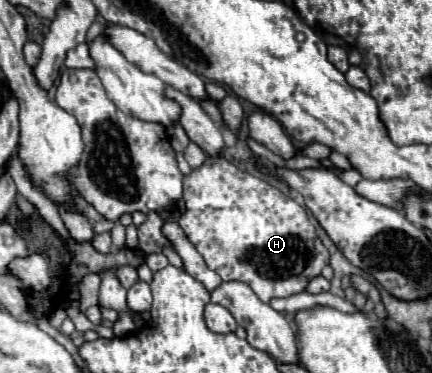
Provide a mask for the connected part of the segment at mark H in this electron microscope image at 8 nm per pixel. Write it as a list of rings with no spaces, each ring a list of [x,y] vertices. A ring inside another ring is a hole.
[[[208,157],[202,167],[192,169],[192,173],[184,177],[182,201],[184,213],[178,217],[178,225],[204,257],[204,263],[216,271],[222,281],[246,283],[264,303],[274,297],[290,297],[304,291],[308,281],[318,277],[322,267],[328,265],[330,253],[318,239],[306,209],[266,181],[236,169],[236,165],[228,163],[224,157]]]

